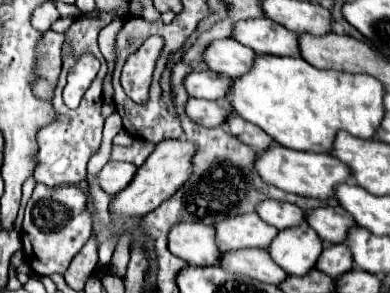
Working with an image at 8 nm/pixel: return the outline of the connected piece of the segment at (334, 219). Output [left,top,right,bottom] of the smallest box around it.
[308,206,354,244]

